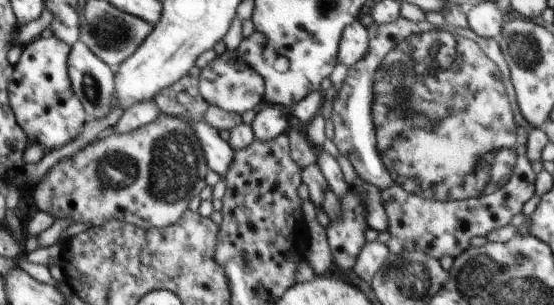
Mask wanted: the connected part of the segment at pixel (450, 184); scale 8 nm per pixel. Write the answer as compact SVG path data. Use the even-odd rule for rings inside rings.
M401 16L385 25L374 22L368 27L368 35L367 53L348 69L333 100L334 144L340 155L349 159L359 177L381 191L390 234L386 244L391 254L421 250L438 260L444 255L456 258L470 246L473 237L486 236L499 227L511 224L511 219L535 195L536 174L527 159L526 150L528 135L534 127L527 123L517 105L509 65L501 53L498 40L479 37L469 26L455 31L450 28L439 29L427 20L413 23ZM403 79L409 79L407 83L415 89L413 93L424 99L421 105L417 103L415 107L415 97L410 97L409 89L406 92L403 90ZM450 98L453 101L451 107L461 105L457 101L463 101L463 111L451 109L451 116L447 117L450 114L445 103ZM441 119L442 127L444 124L442 132L436 124L433 127L433 121Z

